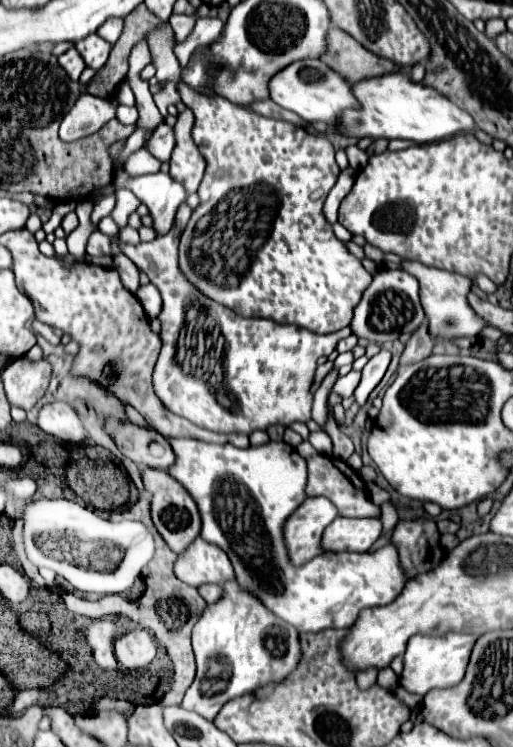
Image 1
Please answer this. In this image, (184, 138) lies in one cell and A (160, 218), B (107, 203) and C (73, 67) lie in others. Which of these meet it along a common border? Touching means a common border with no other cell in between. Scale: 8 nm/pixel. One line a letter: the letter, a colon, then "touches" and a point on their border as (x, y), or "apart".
A: touches (180, 182)
B: apart
C: apart

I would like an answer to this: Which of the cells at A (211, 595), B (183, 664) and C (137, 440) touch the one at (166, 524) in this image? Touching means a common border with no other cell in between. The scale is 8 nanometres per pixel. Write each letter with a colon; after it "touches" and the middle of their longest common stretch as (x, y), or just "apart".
A: apart
B: touches (159, 533)
C: touches (155, 468)

